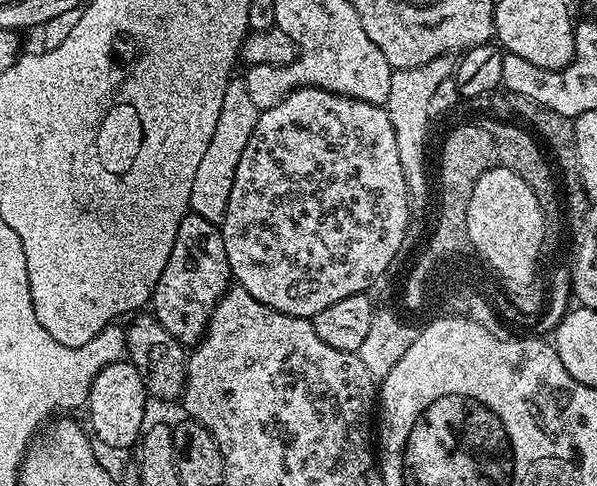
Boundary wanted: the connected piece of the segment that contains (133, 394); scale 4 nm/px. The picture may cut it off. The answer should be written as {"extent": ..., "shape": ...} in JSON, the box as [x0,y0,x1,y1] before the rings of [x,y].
{"extent":[85,360,149,450],"shape":[[[124,360],[101,368],[101,372],[97,372],[93,380],[85,407],[87,418],[91,421],[89,430],[94,441],[100,447],[108,446],[111,450],[127,450],[131,445],[132,449],[140,441],[148,421],[147,402],[149,403],[149,395],[141,380],[141,372],[137,372],[131,361]]]}

